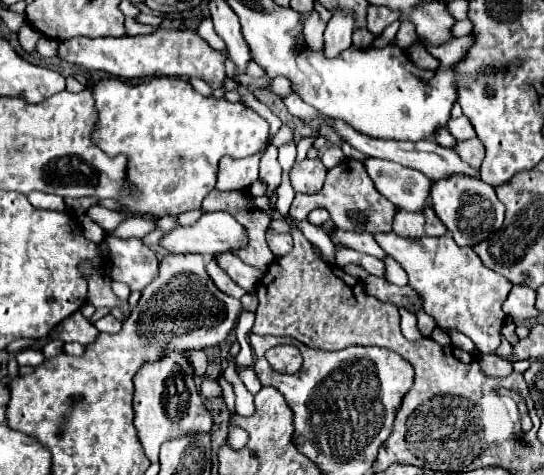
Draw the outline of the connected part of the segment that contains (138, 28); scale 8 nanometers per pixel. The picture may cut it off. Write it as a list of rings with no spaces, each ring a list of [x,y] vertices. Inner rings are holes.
[[[127,18],[127,30],[129,30],[129,36],[137,36],[137,34],[153,34],[157,32],[161,26],[151,26],[151,24],[141,24],[141,22],[135,22],[133,18]]]

